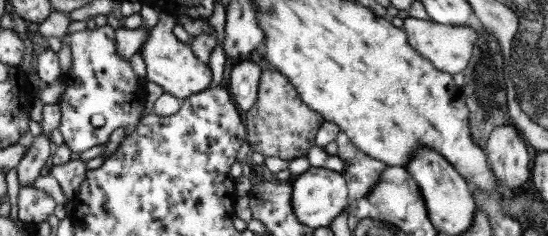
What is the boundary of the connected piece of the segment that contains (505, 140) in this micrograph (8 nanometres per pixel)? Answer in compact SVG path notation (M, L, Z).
M512 124L496 126L486 140L484 152L494 178L512 192L531 176L526 146Z

